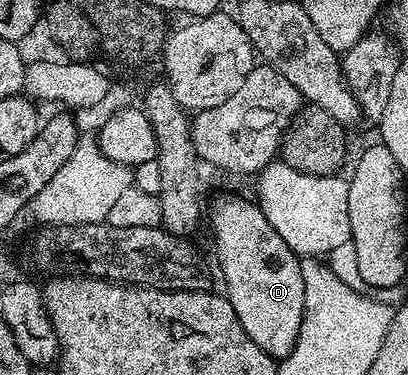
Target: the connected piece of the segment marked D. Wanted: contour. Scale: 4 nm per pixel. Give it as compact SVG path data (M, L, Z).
M223 197L216 201L213 211L211 213L211 231L213 233L213 241L215 243L215 251L217 253L217 261L221 267L221 273L225 281L225 296L229 309L235 313L234 318L244 330L250 339L255 342L255 345L259 346L259 349L263 349L269 356L282 359L289 355L290 348L296 343L296 339L299 335L299 329L302 323L302 315L304 313L304 297L305 291L303 289L303 275L300 258L291 250L290 246L283 241L283 237L279 237L279 233L271 227L271 223L267 221L267 217L262 213L261 207L252 200L247 201L239 197Z

